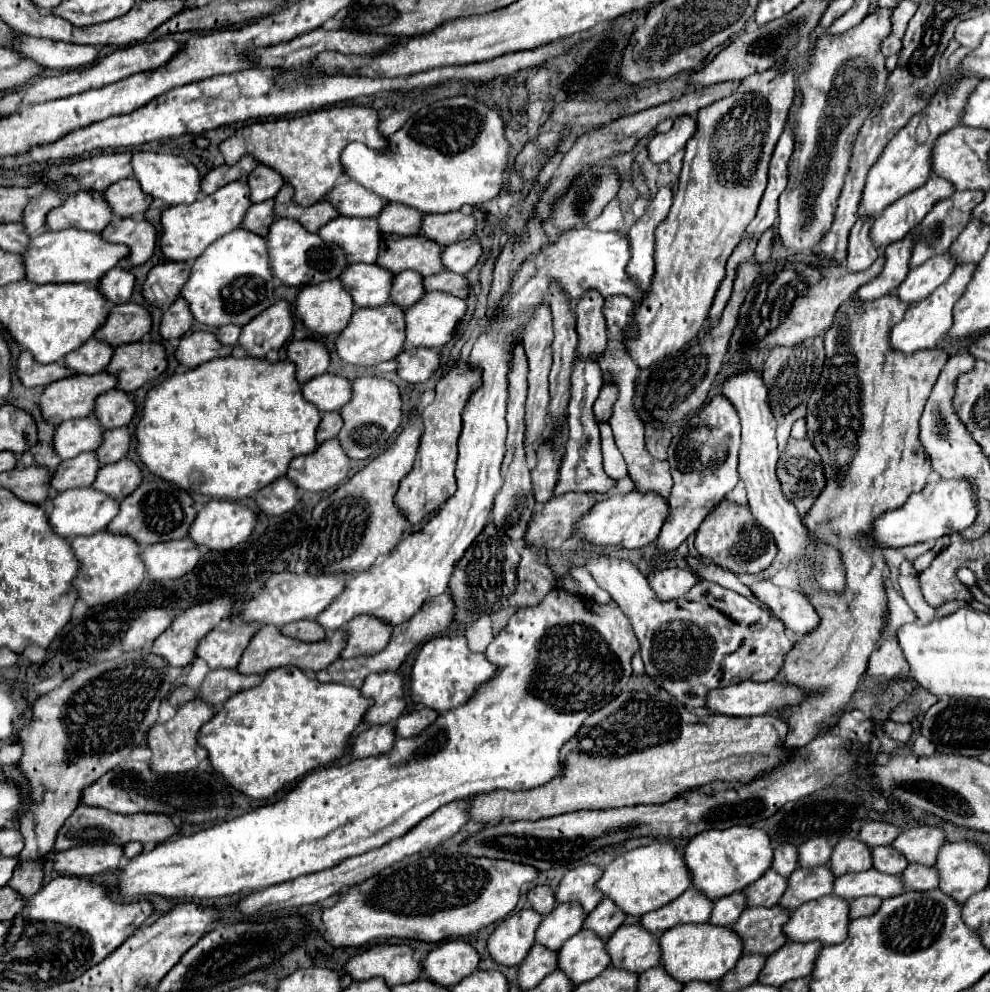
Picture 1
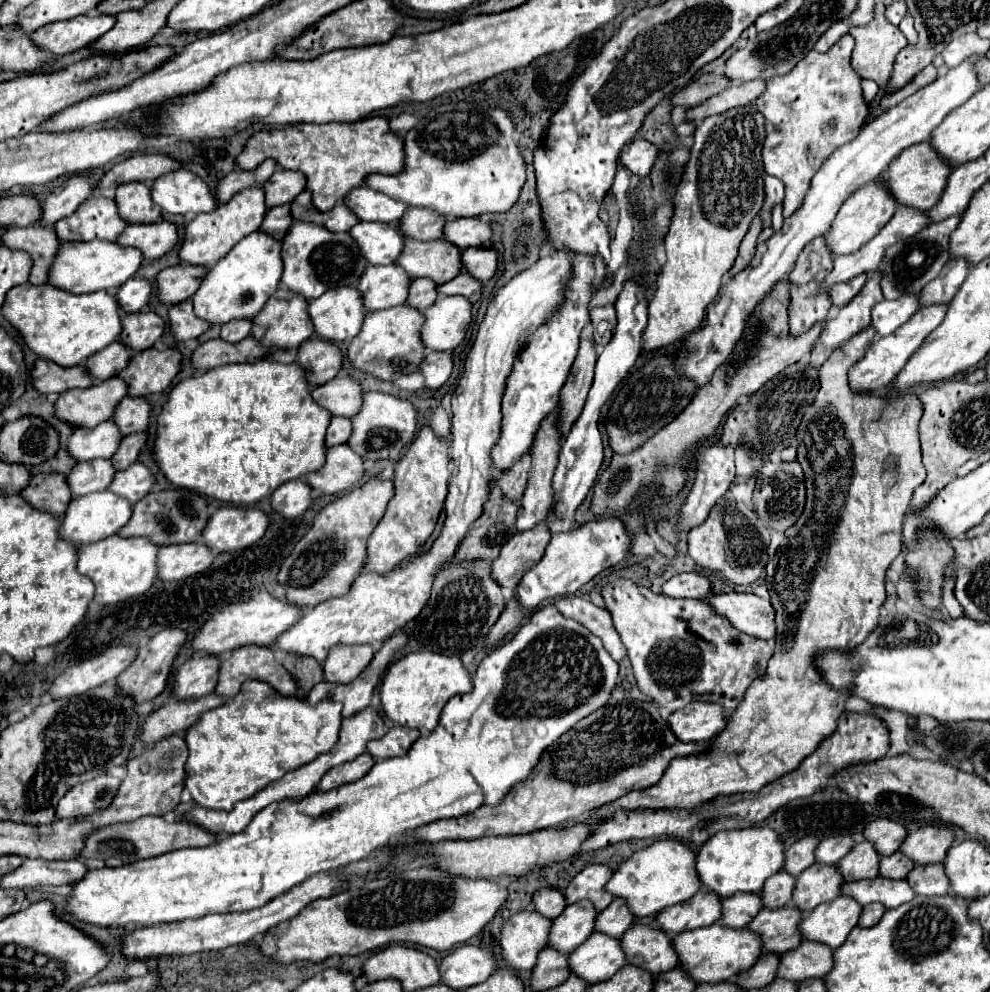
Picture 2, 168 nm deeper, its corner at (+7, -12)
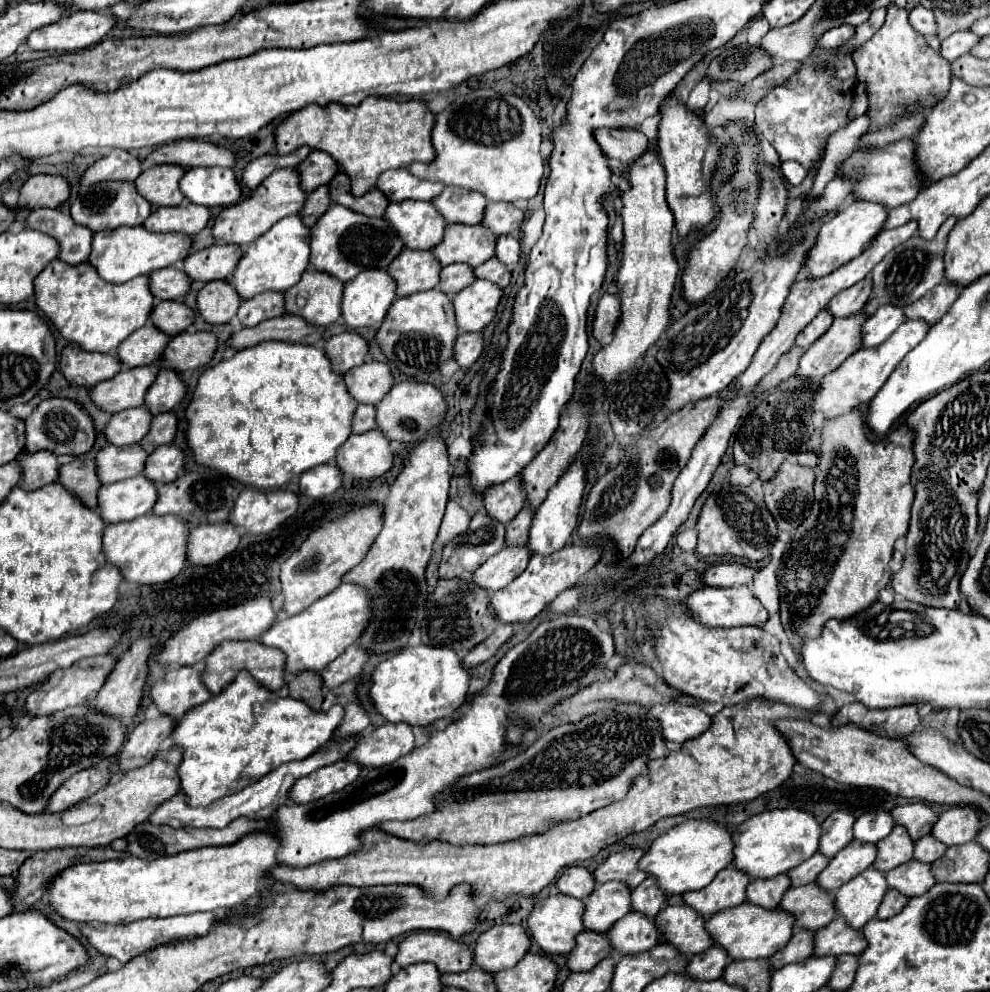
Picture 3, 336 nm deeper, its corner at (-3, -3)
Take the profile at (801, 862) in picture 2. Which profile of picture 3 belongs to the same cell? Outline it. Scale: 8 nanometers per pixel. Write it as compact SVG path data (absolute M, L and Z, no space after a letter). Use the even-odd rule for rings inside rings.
M834 811L826 817L822 823L818 853L824 857L834 857L848 841L852 841L852 823L854 815L848 815L848 811Z

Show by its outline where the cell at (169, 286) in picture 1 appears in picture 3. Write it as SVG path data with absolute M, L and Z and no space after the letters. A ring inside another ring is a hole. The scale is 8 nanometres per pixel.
M214 243L208 249L190 253L184 259L184 273L192 281L224 281L228 275L234 271L236 263L242 257L240 247L224 245L224 243Z

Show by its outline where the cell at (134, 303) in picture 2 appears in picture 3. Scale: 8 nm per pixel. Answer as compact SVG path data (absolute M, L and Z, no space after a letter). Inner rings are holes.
M166 267L164 271L156 271L150 275L150 291L154 299L180 299L184 293L188 293L190 279L174 267Z

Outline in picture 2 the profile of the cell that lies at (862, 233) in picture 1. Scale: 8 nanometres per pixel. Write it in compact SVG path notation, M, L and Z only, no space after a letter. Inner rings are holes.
M860 274L860 276L856 276L854 280L850 280L846 284L834 284L834 288L830 288L832 306L836 306L836 308L846 306L862 290L862 286L866 284L866 280L868 280L868 276Z

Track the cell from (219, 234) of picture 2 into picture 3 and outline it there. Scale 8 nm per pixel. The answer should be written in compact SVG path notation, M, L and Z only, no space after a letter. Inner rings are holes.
M294 167L278 169L268 179L264 179L248 197L244 197L242 201L238 201L230 207L224 207L220 211L220 215L216 217L214 227L212 227L212 237L220 243L244 247L244 245L252 243L254 239L258 239L264 231L268 231L278 219L282 219L286 215L296 215L302 209L304 197L306 197L306 193L298 185L296 169Z

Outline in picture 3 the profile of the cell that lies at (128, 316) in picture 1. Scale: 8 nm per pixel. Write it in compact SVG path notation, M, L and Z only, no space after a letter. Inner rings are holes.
M158 301L152 307L150 321L154 327L158 327L162 333L174 337L182 331L186 331L194 321L194 311L186 307L180 301Z

